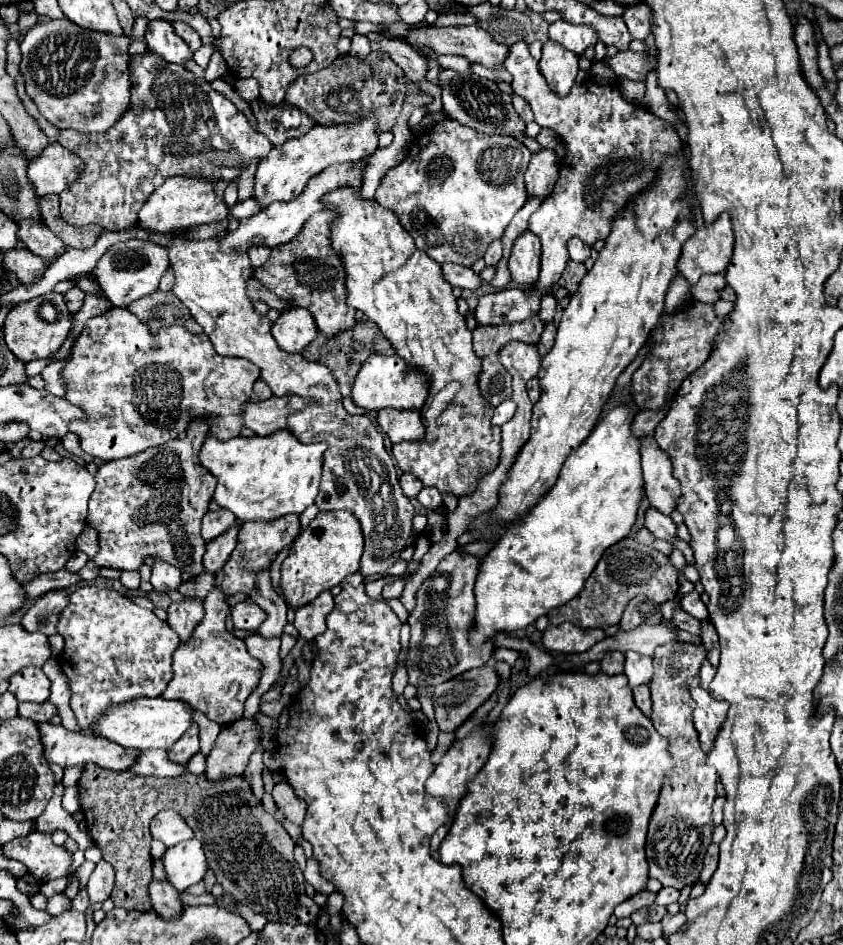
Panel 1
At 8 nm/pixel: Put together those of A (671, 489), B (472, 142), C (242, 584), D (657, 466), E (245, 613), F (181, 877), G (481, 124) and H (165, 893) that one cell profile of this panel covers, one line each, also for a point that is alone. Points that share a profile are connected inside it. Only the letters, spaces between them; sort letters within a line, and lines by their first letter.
A D
B
C
E
F
G
H

